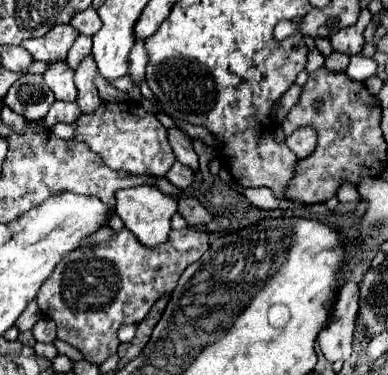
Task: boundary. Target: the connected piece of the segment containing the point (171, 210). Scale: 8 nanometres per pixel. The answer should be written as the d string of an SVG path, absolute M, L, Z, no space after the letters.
M143 184L143 186L135 186L135 188L123 188L115 192L115 214L125 222L125 226L137 236L137 240L141 244L147 246L155 246L161 244L163 240L167 240L169 230L171 230L171 216L177 212L177 204L171 196L161 194L155 186Z

